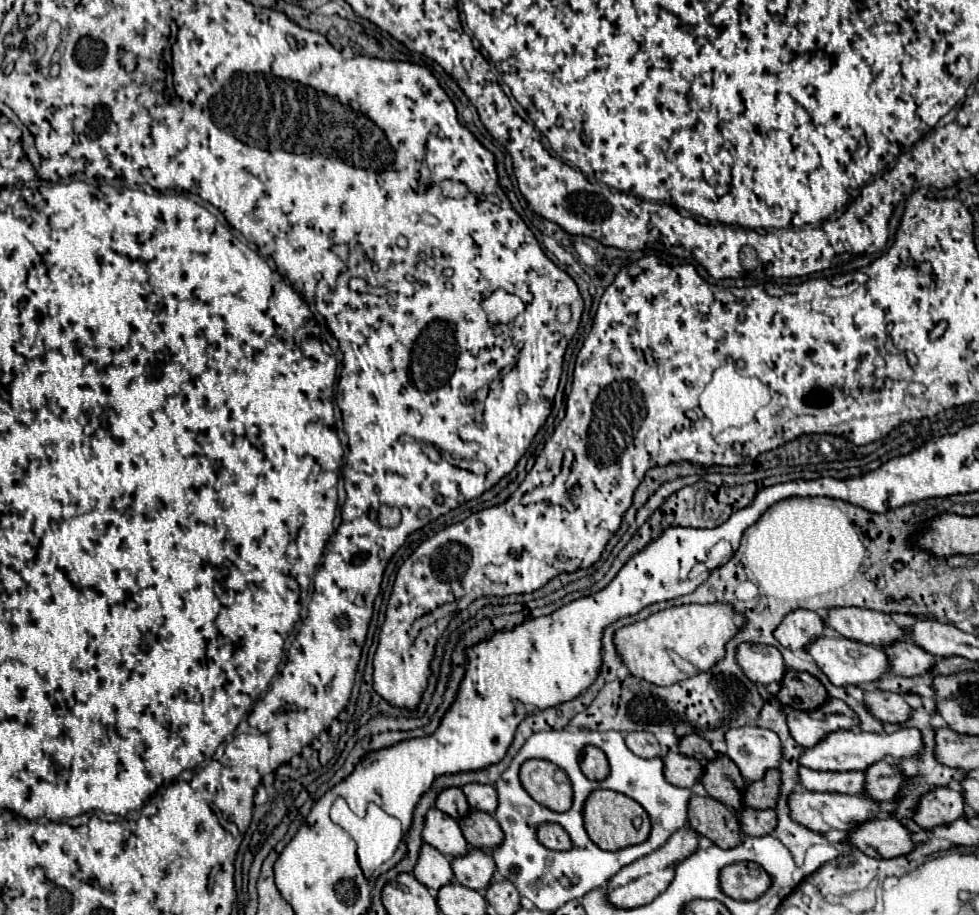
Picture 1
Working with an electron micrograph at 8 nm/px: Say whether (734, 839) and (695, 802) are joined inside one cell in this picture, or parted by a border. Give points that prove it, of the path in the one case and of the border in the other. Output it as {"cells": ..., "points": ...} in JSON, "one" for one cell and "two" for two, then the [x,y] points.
{"cells":"one","points":[[714,819]]}

